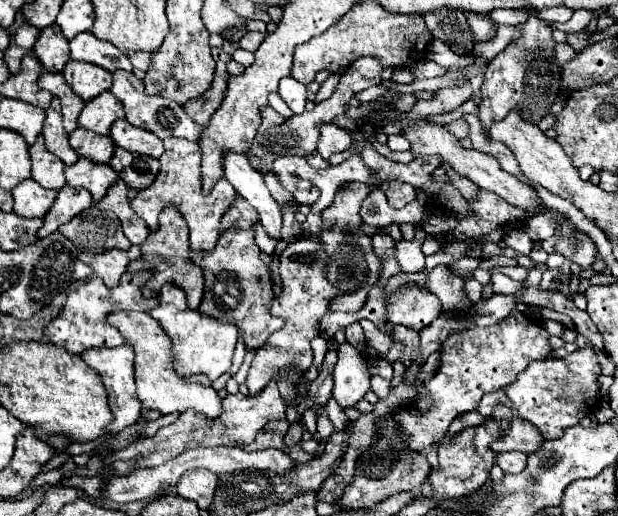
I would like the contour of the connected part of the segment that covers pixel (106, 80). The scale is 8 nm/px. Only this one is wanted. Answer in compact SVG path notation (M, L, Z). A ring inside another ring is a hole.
M71 59L63 69L63 77L83 101L91 101L111 85L111 73L105 73L105 69L97 69L97 65L89 65L85 61Z

